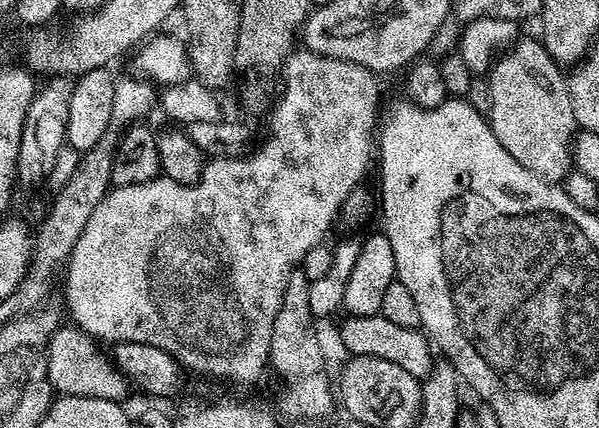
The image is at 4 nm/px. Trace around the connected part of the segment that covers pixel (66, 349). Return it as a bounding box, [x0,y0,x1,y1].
[46,325,132,402]

